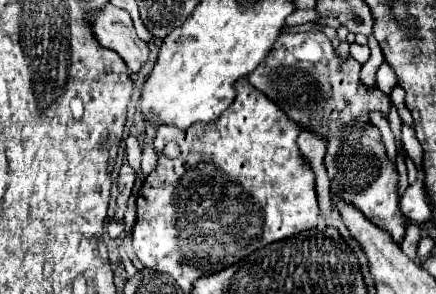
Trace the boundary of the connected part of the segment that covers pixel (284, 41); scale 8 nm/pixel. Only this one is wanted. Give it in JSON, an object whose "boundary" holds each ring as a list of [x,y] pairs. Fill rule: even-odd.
{"boundary":[[[310,29],[310,31],[300,31],[300,33],[284,33],[276,39],[274,51],[266,55],[266,59],[248,75],[248,81],[252,87],[262,91],[270,101],[274,101],[294,123],[300,125],[300,129],[318,133],[324,141],[326,135],[332,133],[342,133],[350,127],[370,123],[370,113],[382,113],[384,117],[390,115],[392,101],[390,97],[380,91],[380,89],[370,89],[360,81],[360,63],[348,55],[346,59],[340,57],[340,53],[332,47],[330,39],[324,35],[320,29]]]}

